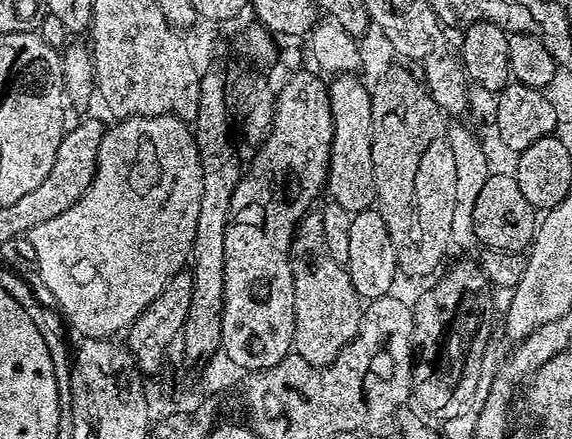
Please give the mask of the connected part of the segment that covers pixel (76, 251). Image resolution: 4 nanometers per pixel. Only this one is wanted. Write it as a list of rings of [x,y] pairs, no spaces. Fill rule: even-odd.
[[[173,115],[165,117],[127,117],[119,120],[118,125],[111,124],[106,130],[104,139],[100,143],[98,152],[98,166],[96,175],[88,187],[88,191],[68,211],[56,215],[56,219],[48,219],[48,223],[40,223],[32,227],[29,239],[32,248],[36,251],[38,260],[38,273],[41,276],[54,277],[54,297],[57,308],[63,318],[68,322],[69,328],[74,329],[83,338],[87,337],[108,337],[113,338],[123,331],[129,330],[130,325],[164,291],[164,287],[169,281],[183,272],[187,268],[194,252],[194,240],[196,239],[196,219],[200,215],[200,195],[204,191],[202,182],[202,168],[200,167],[200,155],[198,154],[198,144],[194,142],[194,134],[191,126]]]

